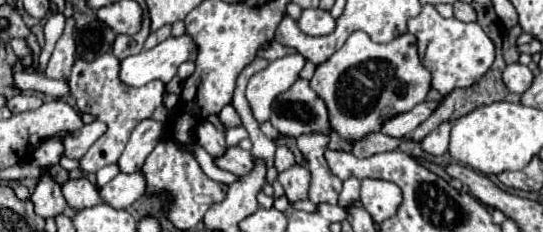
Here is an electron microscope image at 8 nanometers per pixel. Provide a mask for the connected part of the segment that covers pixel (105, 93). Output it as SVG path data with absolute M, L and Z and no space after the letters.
M105 53L91 63L79 59L71 69L73 97L77 101L77 109L81 113L93 113L99 121L103 121L107 125L107 133L103 137L99 137L93 143L93 147L81 157L81 169L85 173L97 173L101 167L115 163L121 157L135 125L143 119L149 119L153 115L153 111L163 103L165 83L151 81L139 89L129 87L119 79L119 69L121 69L119 59L113 53Z

